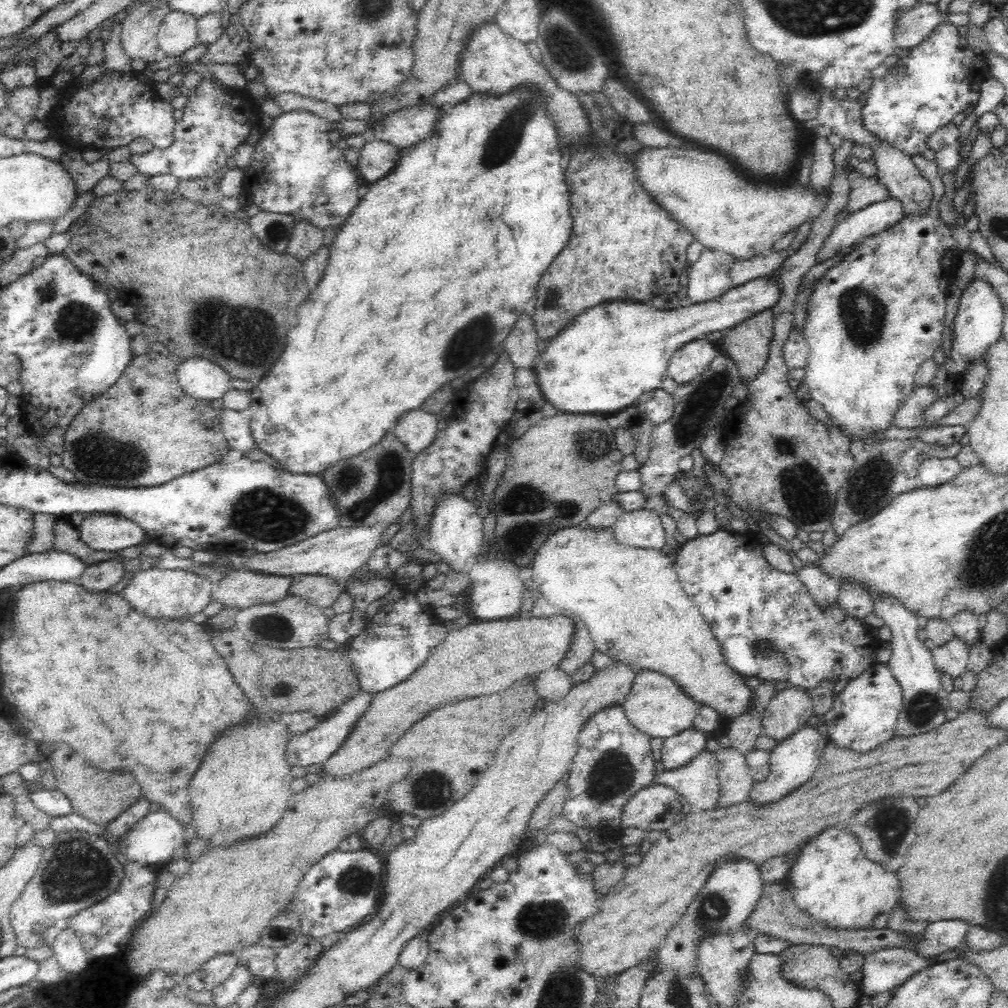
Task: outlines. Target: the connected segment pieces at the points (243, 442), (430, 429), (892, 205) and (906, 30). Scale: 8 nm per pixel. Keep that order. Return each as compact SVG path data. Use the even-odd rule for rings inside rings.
M222 408L219 410L219 417L222 433L231 449L242 453L244 457L249 451L259 449L250 430L251 413L249 410Z
M422 408L404 411L389 432L397 436L407 450L419 455L434 442L438 419L438 415Z
M890 197L838 219L832 233L818 250L816 259L818 262L824 262L836 256L842 248L852 247L868 236L888 230L903 218L903 205L895 197Z
M922 1L914 3L910 8L898 11L893 30L895 43L900 48L911 49L918 46L918 43L922 43L939 24L948 22L947 16L948 13L942 13L937 4Z

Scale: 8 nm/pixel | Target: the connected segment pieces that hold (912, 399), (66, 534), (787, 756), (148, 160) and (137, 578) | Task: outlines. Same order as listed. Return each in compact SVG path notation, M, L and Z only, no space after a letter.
M932 385L916 386L896 411L894 424L900 428L925 427L924 412L936 399L938 393Z
M65 517L57 518L53 526L53 549L58 552L66 552L74 555L87 565L96 564L105 560L120 559L127 561L116 553L99 551L90 548L81 539L80 531L71 523L65 520Z
M806 726L800 728L788 738L779 742L772 751L770 751L770 774L762 782L754 782L755 786L751 791L749 801L756 805L769 805L770 803L782 800L784 795L794 792L805 782L808 782L822 758L824 748L829 743L829 739L818 732L817 728Z
M203 78L191 91L193 93L188 96L189 101L183 108L183 117L175 124L174 142L168 148L162 150L152 148L148 152L133 154L128 158L128 162L136 167L137 174L148 177L172 174L180 181L216 176L227 168L226 159L236 154L236 148L244 143L250 130L256 128L261 120L262 113L259 110L258 100L246 90L234 90L226 86L224 89L218 89L214 81Z
M152 567L137 570L121 590L121 595L136 612L150 618L188 619L212 602L214 585L202 575L187 570L168 570Z

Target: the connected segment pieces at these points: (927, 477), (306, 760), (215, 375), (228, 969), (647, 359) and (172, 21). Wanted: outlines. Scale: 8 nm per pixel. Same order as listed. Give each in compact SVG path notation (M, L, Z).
M956 457L929 458L922 462L918 470L918 478L922 487L935 487L950 482L962 470Z
M360 692L358 696L354 696L348 702L344 702L338 708L338 712L332 714L330 718L318 722L314 728L305 733L291 737L292 740L289 739L288 748L286 748L286 761L290 763L290 766L303 767L311 764L320 766L323 762L326 762L346 742L346 738L350 736L350 732L352 732L358 720L368 711L368 706L370 706L374 695L374 693L370 692Z
M201 356L182 359L176 366L176 376L182 390L196 400L218 400L231 388L231 376Z
M222 953L213 956L199 969L186 976L185 980L189 986L188 990L194 990L194 992L212 990L234 972L238 963L239 958L235 953Z
M761 277L740 286L733 286L713 300L688 306L681 304L673 310L656 310L651 304L620 300L598 304L574 318L574 322L561 330L556 338L552 338L544 352L536 359L533 369L537 374L537 383L543 399L549 405L570 414L606 414L606 410L620 412L630 404L637 404L642 394L660 389L662 380L667 376L667 366L672 355L686 343L706 339L706 335L711 332L732 328L744 322L746 318L773 309L778 304L780 293L779 282L773 278Z
M170 11L160 23L158 46L167 56L180 56L200 42L197 37L197 18L182 11Z

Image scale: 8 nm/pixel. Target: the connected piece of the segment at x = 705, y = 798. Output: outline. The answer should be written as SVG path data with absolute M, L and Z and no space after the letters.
M704 750L684 766L664 770L659 773L656 772L653 783L664 784L664 786L674 789L674 791L680 794L682 799L691 806L691 810L696 813L712 810L717 807L716 804L718 804L721 794L719 788L718 765L717 754L712 751Z

